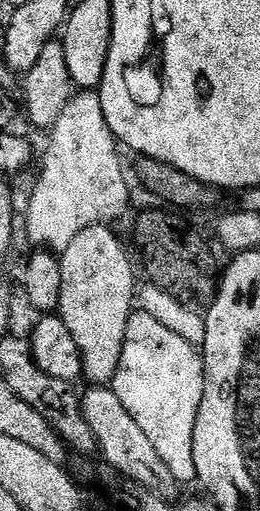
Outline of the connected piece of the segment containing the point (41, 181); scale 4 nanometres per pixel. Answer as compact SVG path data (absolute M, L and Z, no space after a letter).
M73 93L50 135L52 143L44 158L44 171L36 178L36 187L28 198L28 211L24 214L33 247L62 252L70 248L70 240L78 232L108 220L104 218L122 217L128 210L128 200L136 212L161 207L158 196L145 186L133 185L128 194L124 166L116 155L118 143L104 119L99 93Z

